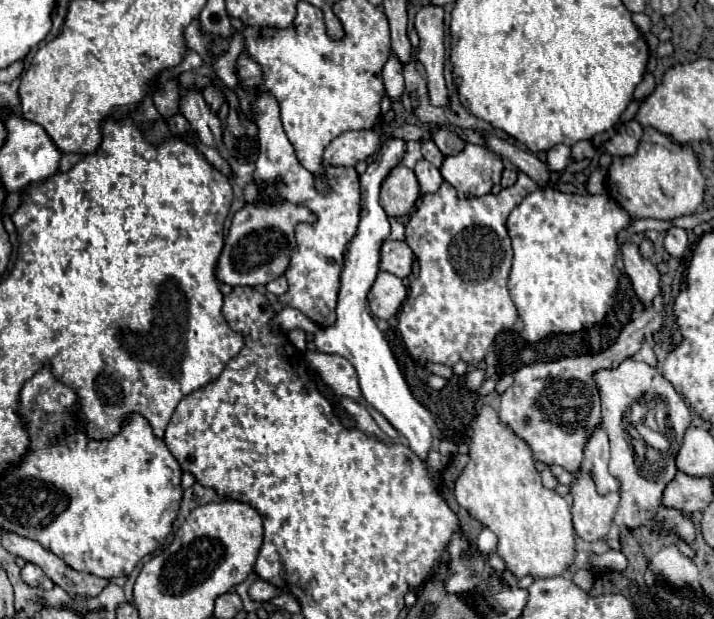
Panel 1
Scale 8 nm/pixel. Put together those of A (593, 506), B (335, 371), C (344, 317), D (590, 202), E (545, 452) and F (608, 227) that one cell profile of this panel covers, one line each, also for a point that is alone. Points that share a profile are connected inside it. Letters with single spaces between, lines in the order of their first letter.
A
B
C
D F
E

